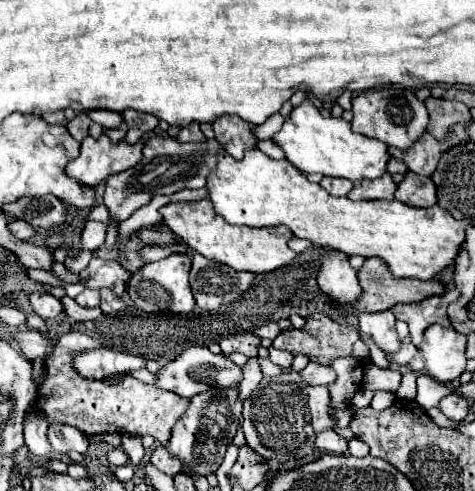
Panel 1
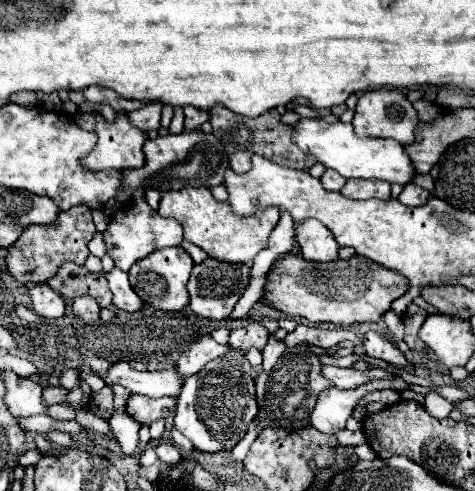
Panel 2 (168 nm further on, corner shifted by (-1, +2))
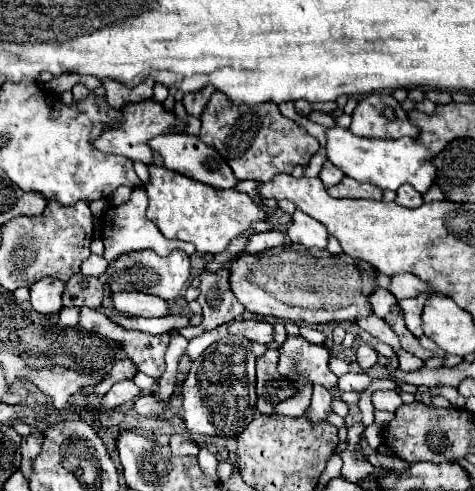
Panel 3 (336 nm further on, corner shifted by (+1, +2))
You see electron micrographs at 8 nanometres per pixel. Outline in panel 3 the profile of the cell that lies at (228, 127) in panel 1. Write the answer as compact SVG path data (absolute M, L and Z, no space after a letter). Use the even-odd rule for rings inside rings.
M213 92L201 116L201 140L213 146L231 166L237 180L267 182L279 172L293 172L297 164L309 164L311 156L319 150L319 142L309 136L293 120L285 118L277 104L237 106L223 92Z

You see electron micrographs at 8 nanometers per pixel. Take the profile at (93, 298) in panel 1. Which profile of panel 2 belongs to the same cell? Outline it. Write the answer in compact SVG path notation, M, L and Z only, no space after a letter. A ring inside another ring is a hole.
M91 296L75 298L73 312L75 312L75 316L79 316L87 324L101 324L101 316L99 316L101 308L99 308L99 304Z

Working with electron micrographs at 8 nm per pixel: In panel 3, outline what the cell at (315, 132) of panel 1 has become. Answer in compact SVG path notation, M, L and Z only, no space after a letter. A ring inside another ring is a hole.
M333 126L325 130L327 134L327 158L349 178L359 182L369 182L379 188L397 190L401 184L411 184L417 192L425 192L435 180L435 166L431 164L431 152L415 144L413 138L397 140L373 140L359 138L351 130Z

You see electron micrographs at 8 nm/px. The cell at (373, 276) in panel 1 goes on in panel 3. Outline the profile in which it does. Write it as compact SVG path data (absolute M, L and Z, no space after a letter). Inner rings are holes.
M283 244L261 254L241 254L231 264L231 290L245 310L261 316L275 316L291 322L325 324L325 322L355 322L361 316L373 314L369 296L377 290L377 270L361 260L347 258L347 254L329 254L327 250L289 250L293 244Z

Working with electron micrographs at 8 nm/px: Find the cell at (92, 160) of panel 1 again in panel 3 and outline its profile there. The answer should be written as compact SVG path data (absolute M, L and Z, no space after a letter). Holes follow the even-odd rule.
M143 100L143 102L129 102L125 104L125 108L121 108L121 120L115 122L113 126L107 126L103 130L103 134L93 142L95 150L103 152L103 154L119 154L125 156L133 162L143 162L143 164L157 164L161 166L163 160L157 152L153 152L147 146L147 140L159 136L159 134L167 134L167 132L181 132L183 130L183 122L179 122L173 112L167 112L161 104L153 102L153 100Z

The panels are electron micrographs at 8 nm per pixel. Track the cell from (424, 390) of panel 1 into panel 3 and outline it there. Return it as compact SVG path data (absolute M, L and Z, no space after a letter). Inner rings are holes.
M361 344L361 346L357 348L357 362L359 362L361 368L367 368L367 370L369 370L371 366L377 364L377 358L379 358L379 354L377 354L377 350L375 350L373 346Z

